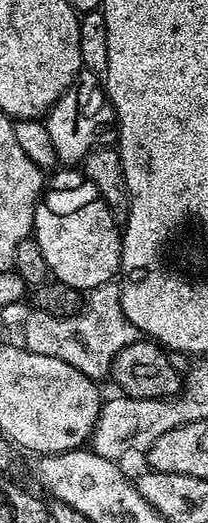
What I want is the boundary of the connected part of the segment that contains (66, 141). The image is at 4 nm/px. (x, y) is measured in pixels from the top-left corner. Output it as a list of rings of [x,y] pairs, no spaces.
[[[81,70],[66,93],[46,116],[50,138],[54,140],[57,160],[79,164],[91,151],[98,147],[115,144],[118,139],[116,111],[108,100],[108,92],[101,76],[94,71]]]

